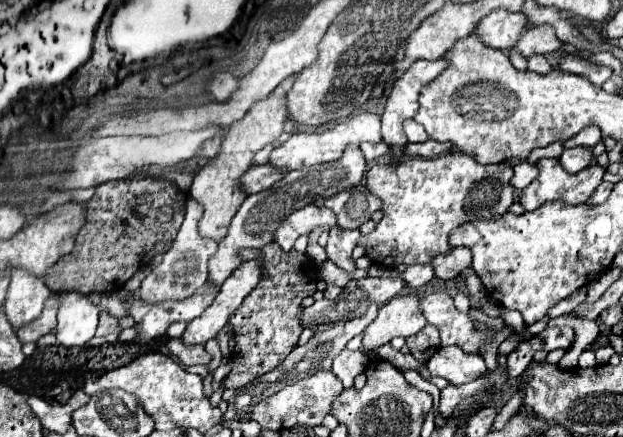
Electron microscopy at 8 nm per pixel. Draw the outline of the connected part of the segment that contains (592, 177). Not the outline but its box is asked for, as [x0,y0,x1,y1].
[519,164,605,211]

